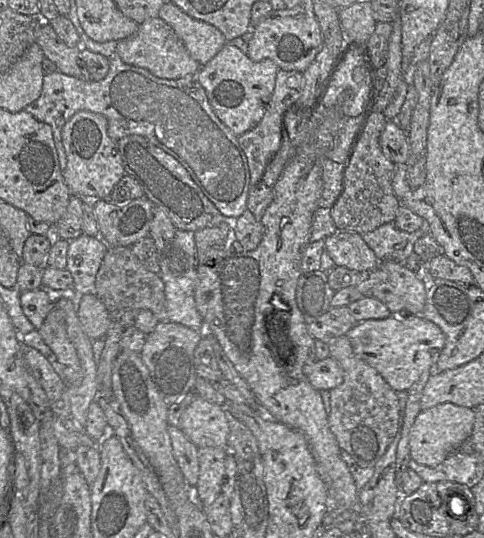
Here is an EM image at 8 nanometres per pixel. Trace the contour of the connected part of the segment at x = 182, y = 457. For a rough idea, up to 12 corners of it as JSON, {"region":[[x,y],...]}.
{"region":[[169,425],[173,455],[187,481],[199,477],[199,447]]}

